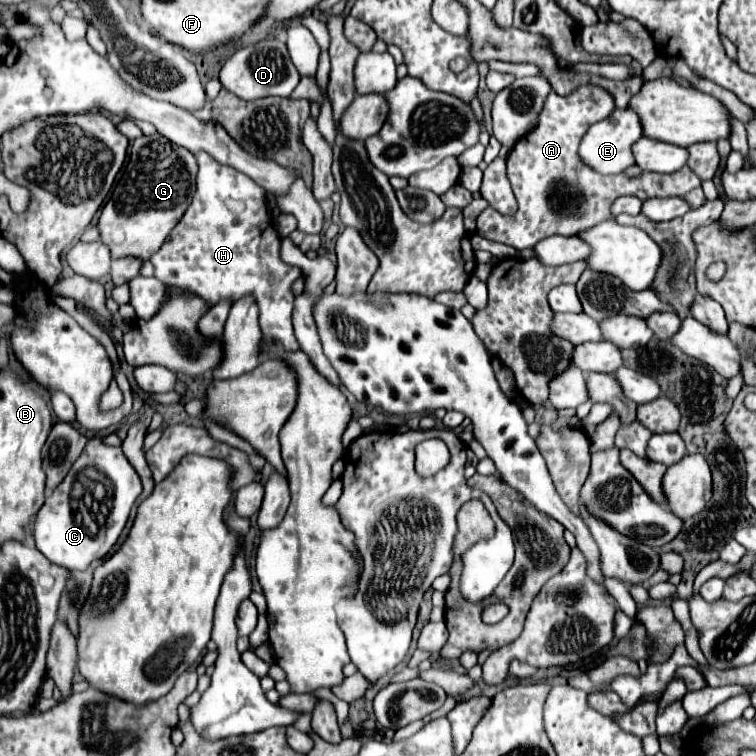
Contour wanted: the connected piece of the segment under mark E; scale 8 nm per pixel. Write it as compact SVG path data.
M614 110L610 114L610 118L592 124L592 128L586 132L586 136L582 138L580 144L580 156L582 162L590 168L594 168L598 174L620 174L624 172L630 164L634 164L634 156L632 156L632 144L642 138L642 124L638 120L638 116L632 110Z

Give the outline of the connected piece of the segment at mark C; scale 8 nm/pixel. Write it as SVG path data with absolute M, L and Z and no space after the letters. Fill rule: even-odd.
M90 438L86 448L82 450L82 456L76 460L68 476L52 492L52 496L46 498L42 510L36 516L34 522L36 548L50 562L62 568L86 570L92 560L104 558L112 550L112 546L122 534L122 528L126 526L130 508L140 492L142 492L142 484L138 480L138 474L134 472L134 468L130 466L122 450L104 444L102 438ZM88 466L94 466L96 470L104 472L106 480L100 482L100 478L92 478L94 482L88 480L84 484L84 468ZM74 484L82 484L82 498L72 492ZM84 494L88 496L86 502L84 502Z

